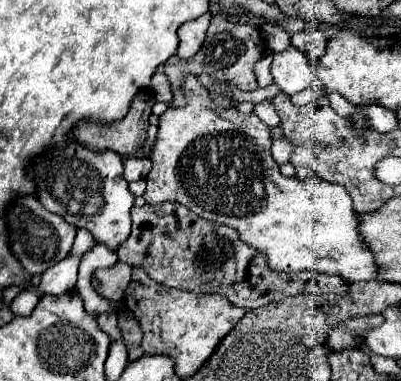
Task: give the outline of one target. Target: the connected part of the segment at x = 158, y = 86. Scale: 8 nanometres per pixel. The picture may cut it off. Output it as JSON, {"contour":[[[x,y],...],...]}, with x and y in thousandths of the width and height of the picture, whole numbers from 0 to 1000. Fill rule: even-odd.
{"contour":[[[392,186],[392,192],[382,197],[382,207],[377,207],[377,234],[382,234],[392,265],[406,265],[406,270],[426,270],[426,265],[431,265],[426,223],[421,223],[421,207],[411,202],[411,192]]]}

